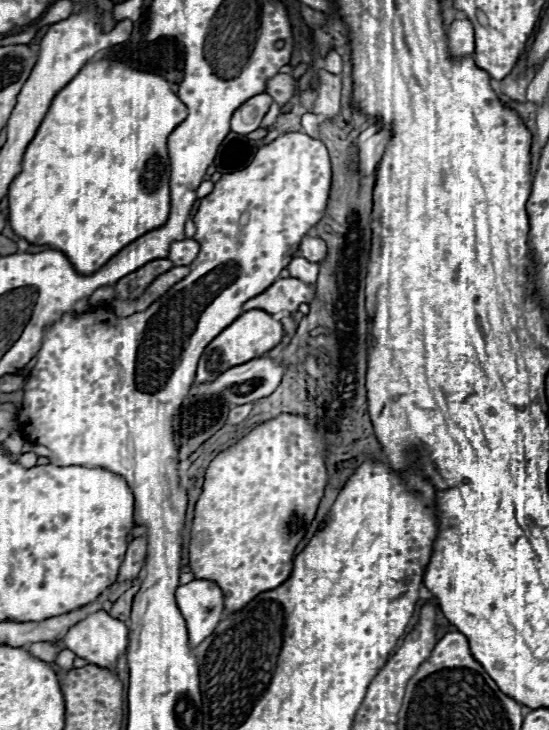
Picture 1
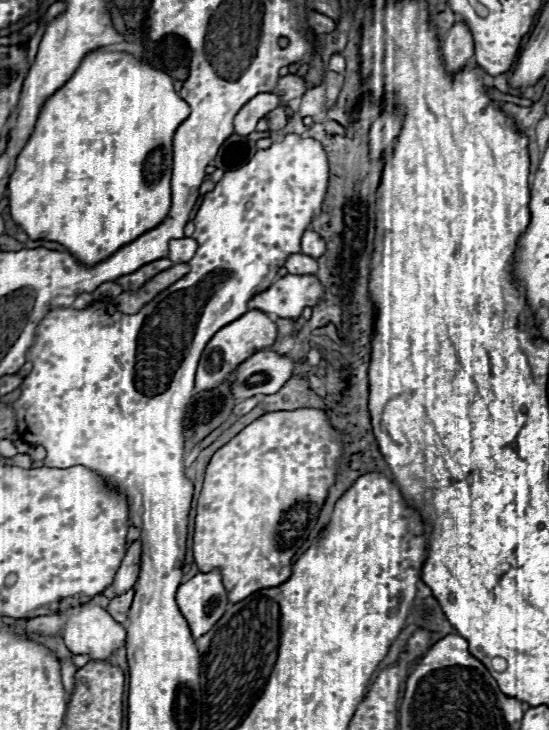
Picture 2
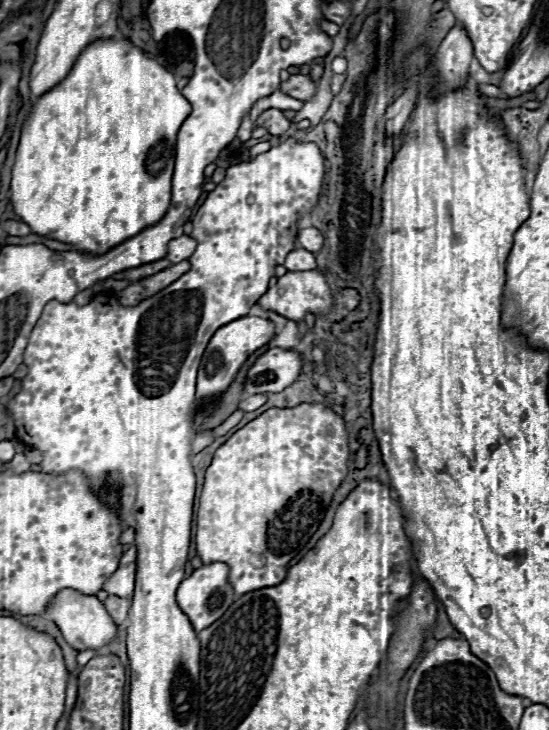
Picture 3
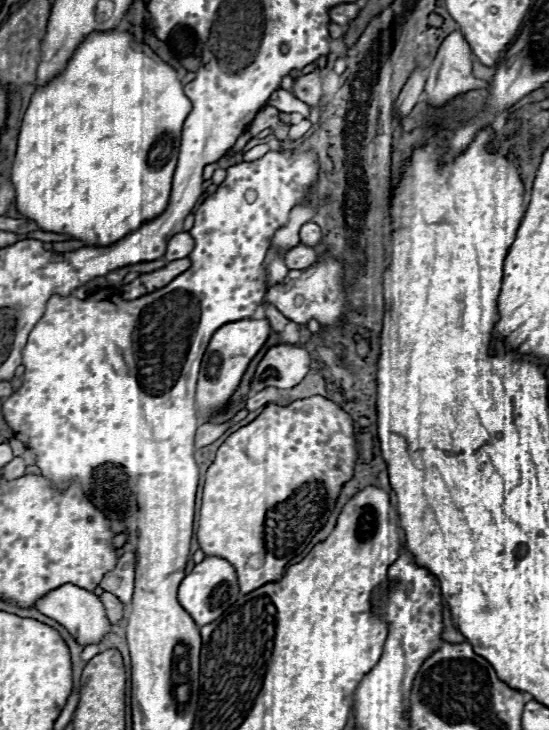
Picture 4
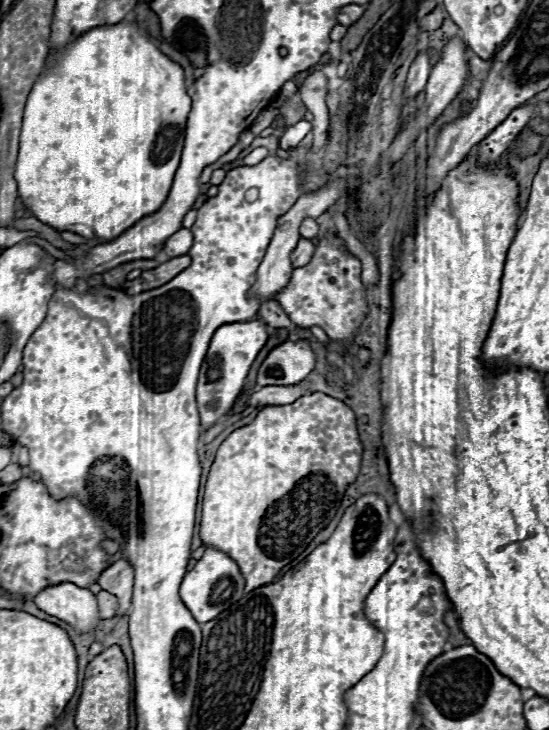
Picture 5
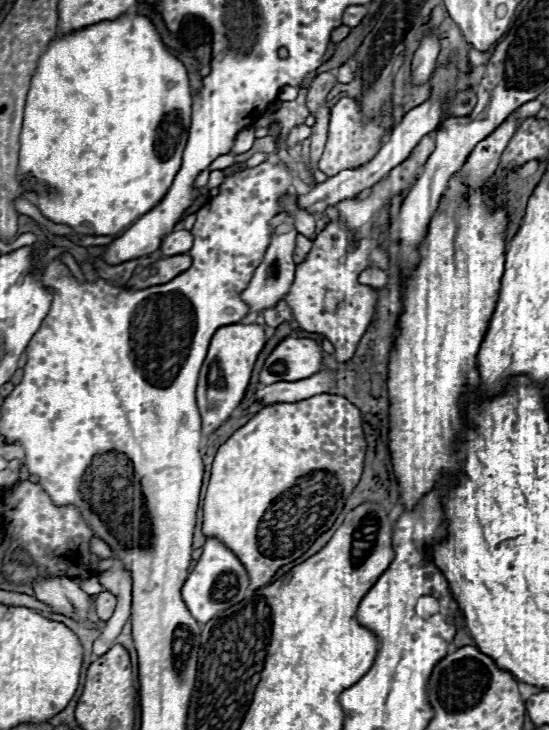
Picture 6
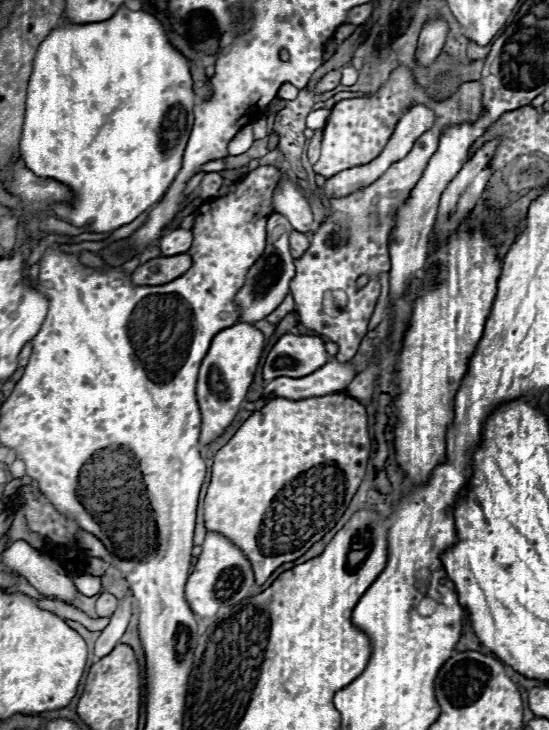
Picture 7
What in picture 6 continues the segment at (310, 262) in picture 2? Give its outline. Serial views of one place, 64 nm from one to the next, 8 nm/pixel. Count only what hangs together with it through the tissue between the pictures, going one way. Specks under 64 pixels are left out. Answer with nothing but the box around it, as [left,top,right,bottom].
[294,234,312,264]

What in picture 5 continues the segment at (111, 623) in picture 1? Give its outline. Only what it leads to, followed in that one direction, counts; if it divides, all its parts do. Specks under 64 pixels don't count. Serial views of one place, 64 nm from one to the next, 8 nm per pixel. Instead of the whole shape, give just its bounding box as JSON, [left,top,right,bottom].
[34,582,102,634]

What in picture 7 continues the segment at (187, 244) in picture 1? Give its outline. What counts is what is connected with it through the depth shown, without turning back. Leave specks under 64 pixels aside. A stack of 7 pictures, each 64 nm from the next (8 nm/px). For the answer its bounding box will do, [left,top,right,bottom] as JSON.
[158,230,192,256]

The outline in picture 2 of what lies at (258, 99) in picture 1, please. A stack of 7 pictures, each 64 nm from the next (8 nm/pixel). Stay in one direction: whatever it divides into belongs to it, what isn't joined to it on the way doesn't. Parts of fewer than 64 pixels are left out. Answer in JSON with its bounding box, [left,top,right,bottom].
[234,94,280,136]

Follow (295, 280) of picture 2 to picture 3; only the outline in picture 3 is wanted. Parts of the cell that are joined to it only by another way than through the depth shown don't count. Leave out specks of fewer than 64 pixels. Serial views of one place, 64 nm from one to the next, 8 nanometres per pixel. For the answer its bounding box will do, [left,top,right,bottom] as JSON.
[256,270,332,320]

